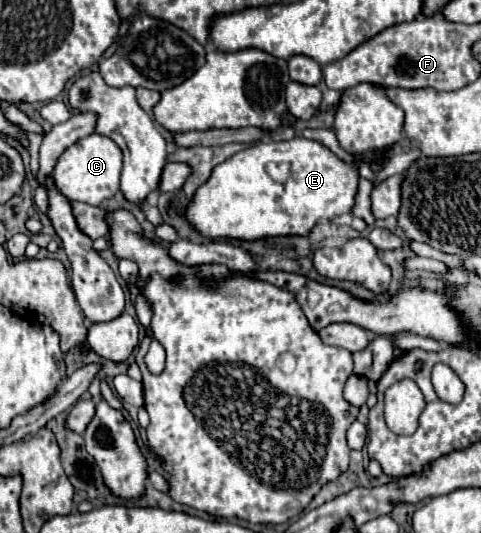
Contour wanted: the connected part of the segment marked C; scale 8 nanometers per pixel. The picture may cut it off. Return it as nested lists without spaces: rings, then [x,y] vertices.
[[[95,132],[81,138],[61,154],[53,170],[53,180],[55,180],[55,186],[61,190],[61,194],[65,194],[69,200],[101,206],[105,200],[109,200],[119,192],[121,166],[123,166],[121,148],[111,138]]]

